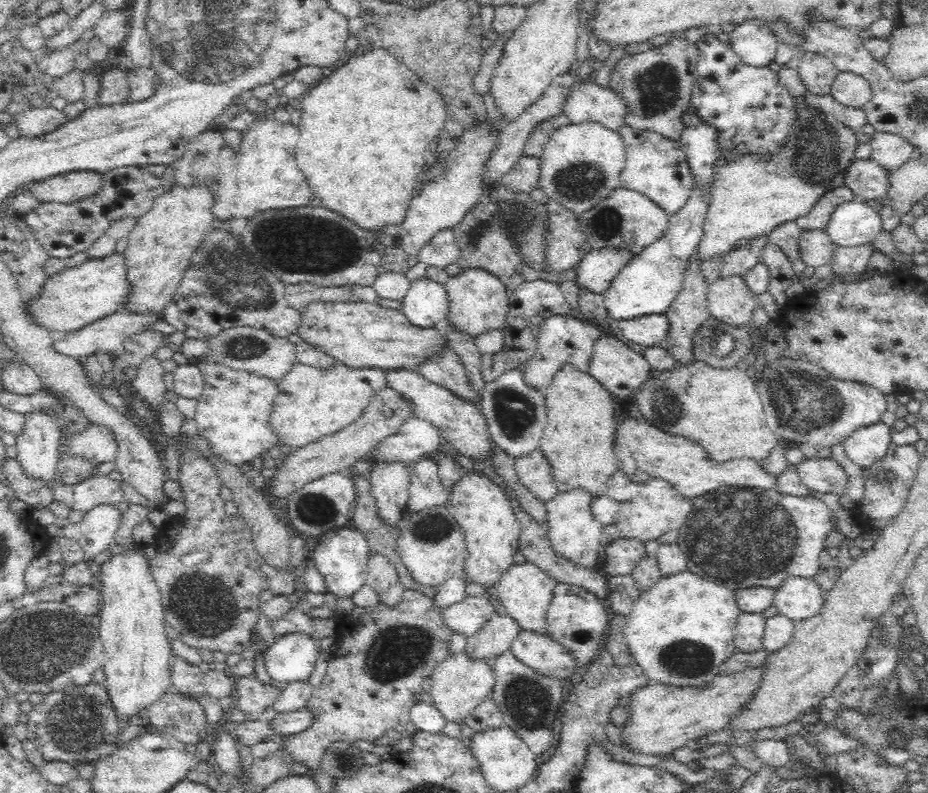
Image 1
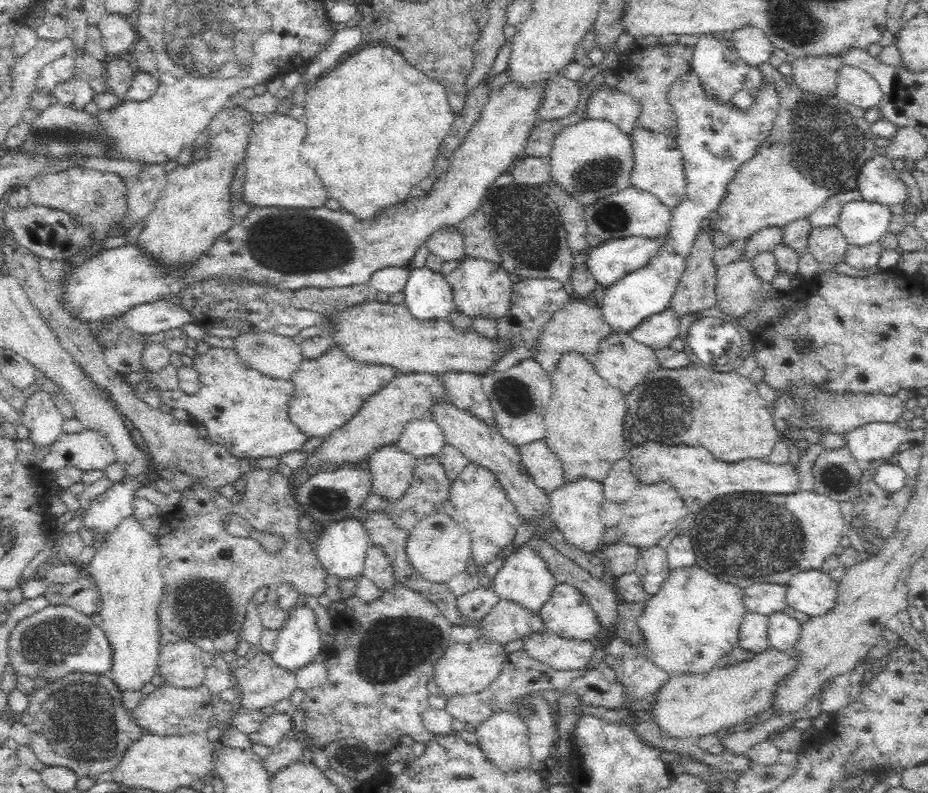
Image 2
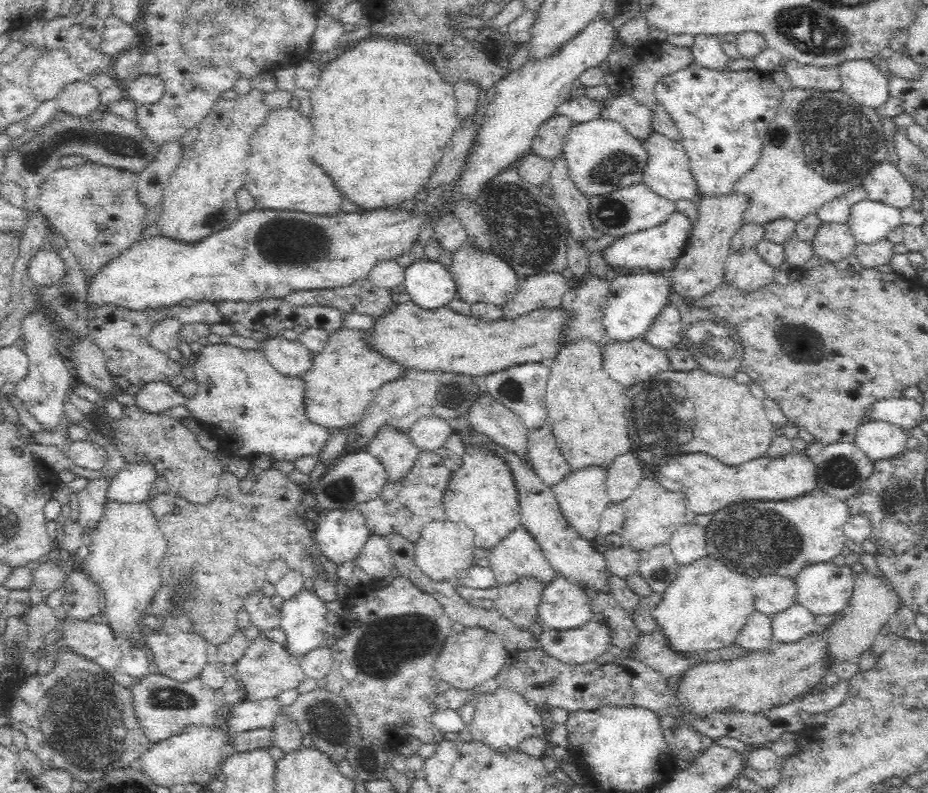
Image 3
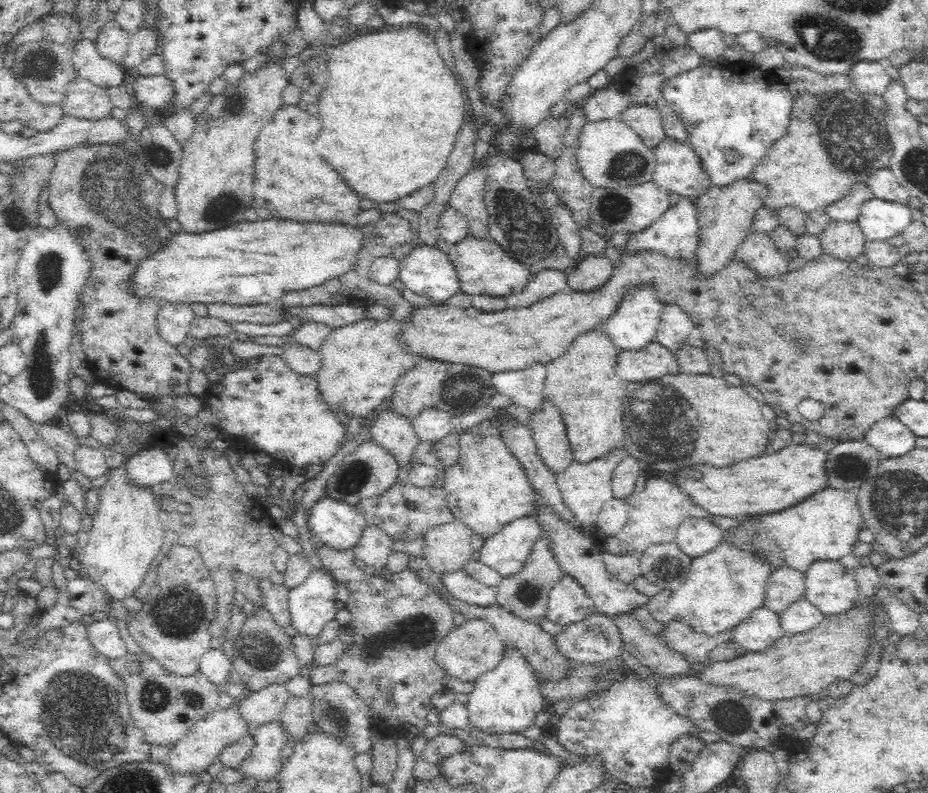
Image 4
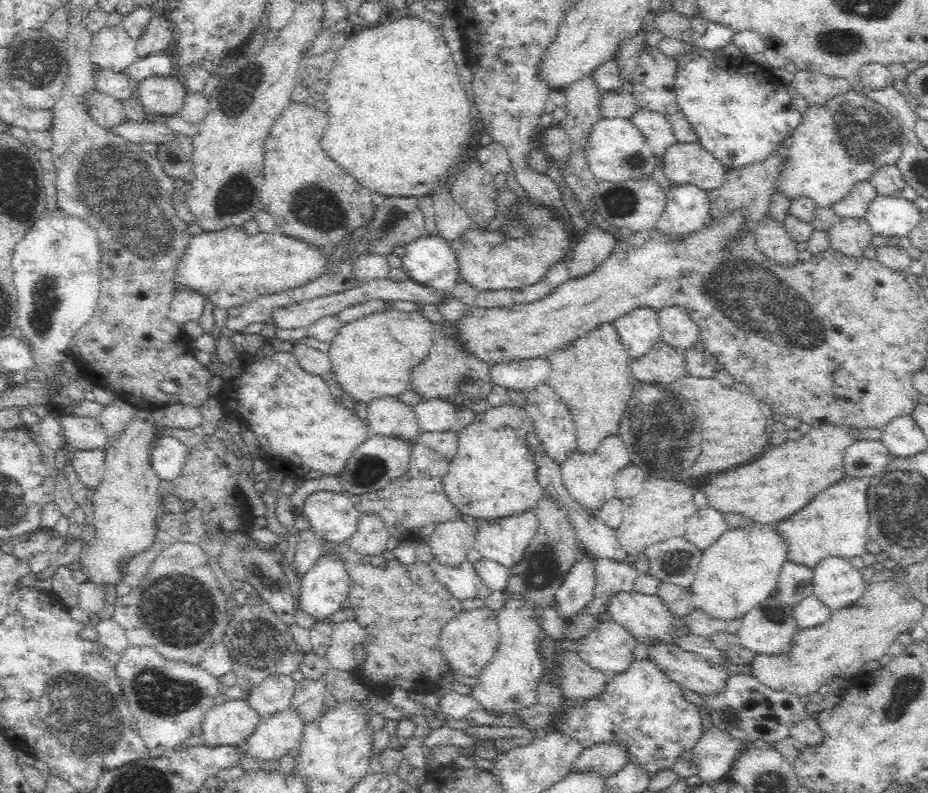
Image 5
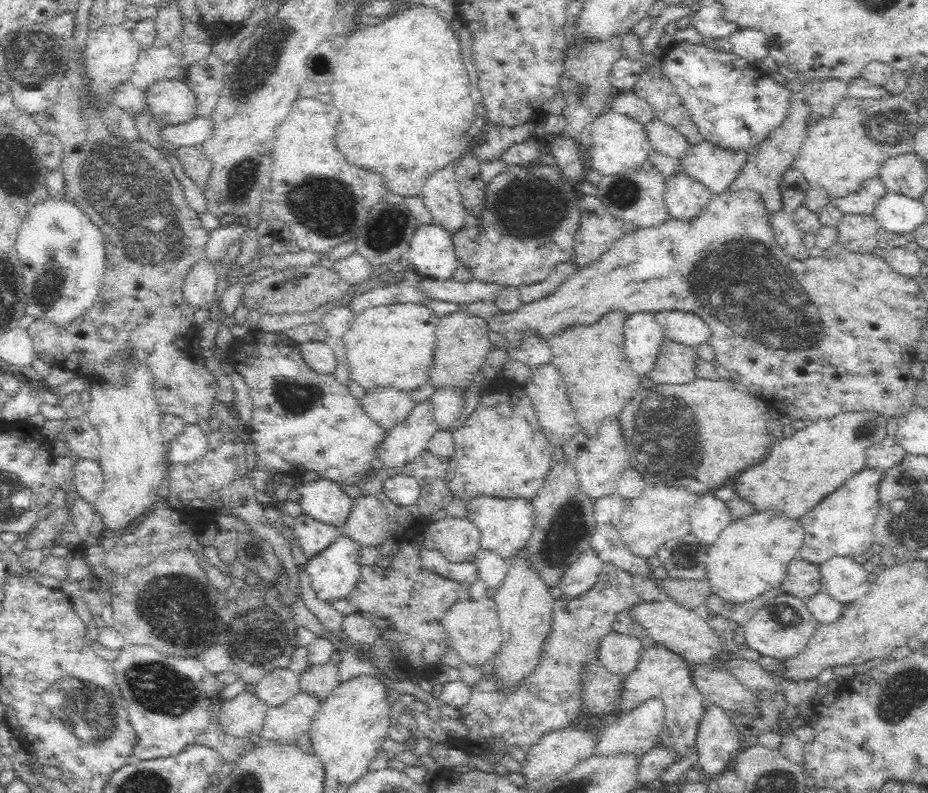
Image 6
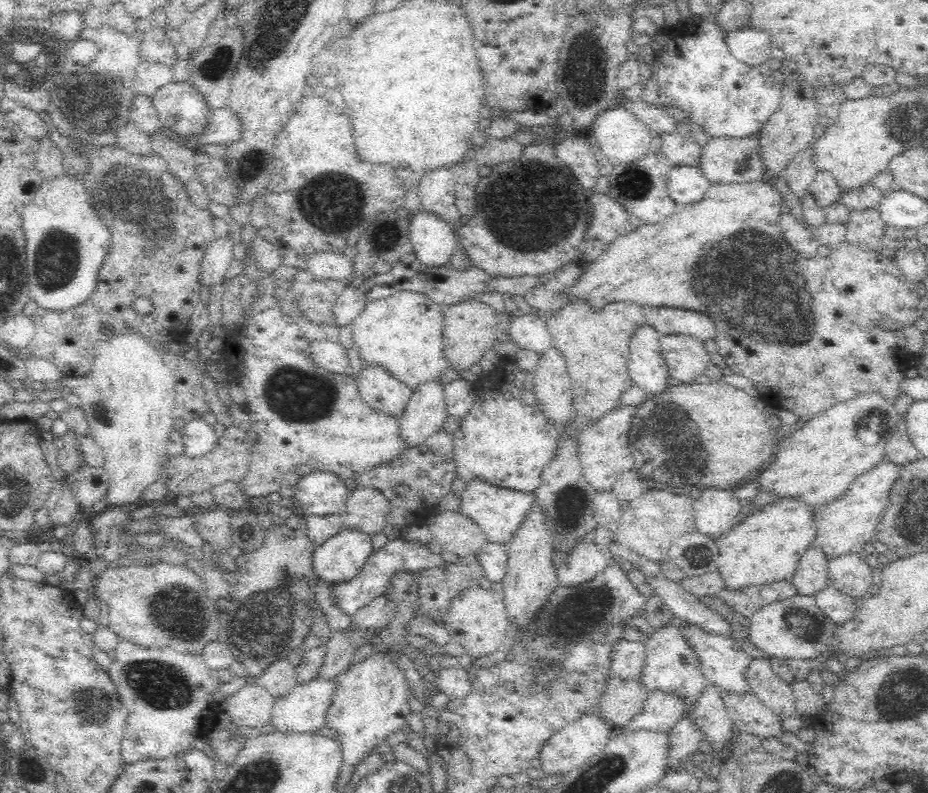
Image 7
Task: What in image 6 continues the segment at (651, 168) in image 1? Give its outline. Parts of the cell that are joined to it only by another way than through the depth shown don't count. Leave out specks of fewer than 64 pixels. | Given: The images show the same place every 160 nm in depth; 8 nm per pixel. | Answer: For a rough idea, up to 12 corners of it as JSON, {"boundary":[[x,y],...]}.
{"boundary":[[703,141],[680,168],[712,194],[738,178],[747,150]]}

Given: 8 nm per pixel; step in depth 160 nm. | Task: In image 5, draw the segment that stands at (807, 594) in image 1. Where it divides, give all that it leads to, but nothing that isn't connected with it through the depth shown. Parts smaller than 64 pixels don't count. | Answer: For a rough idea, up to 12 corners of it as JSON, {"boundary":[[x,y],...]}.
{"boundary":[[844,558],[813,569],[813,595],[833,612],[852,606],[867,588]]}

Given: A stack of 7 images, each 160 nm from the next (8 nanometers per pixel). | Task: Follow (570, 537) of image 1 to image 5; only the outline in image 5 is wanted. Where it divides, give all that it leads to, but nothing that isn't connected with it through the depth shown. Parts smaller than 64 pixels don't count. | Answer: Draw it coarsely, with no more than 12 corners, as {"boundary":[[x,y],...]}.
{"boundary":[[618,434],[560,465],[572,499],[595,513],[630,464]]}

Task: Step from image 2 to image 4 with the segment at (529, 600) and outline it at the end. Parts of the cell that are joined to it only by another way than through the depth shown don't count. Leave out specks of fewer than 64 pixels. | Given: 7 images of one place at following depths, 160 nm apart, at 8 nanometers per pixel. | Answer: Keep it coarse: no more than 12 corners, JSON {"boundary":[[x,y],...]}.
{"boundary":[[534,515],[484,539],[479,562],[507,578],[522,569],[541,532]]}

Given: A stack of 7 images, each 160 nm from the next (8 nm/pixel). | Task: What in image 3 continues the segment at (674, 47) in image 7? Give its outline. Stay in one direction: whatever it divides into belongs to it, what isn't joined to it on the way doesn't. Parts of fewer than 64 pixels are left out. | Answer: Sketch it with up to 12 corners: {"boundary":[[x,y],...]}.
{"boundary":[[693,62],[654,97],[697,194],[758,162],[785,94],[771,73]]}

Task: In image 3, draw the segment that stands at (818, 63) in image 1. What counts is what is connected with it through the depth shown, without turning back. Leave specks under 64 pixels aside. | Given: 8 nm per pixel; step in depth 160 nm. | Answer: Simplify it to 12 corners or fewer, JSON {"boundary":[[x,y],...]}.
{"boundary":[[789,61],[794,89],[842,90],[839,67],[816,68]]}

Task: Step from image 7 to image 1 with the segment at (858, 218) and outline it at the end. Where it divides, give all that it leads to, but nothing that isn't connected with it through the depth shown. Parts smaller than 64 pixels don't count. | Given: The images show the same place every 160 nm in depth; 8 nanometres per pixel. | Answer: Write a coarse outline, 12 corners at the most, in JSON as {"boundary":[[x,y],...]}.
{"boundary":[[802,229],[808,267],[829,264],[837,247],[826,229]]}

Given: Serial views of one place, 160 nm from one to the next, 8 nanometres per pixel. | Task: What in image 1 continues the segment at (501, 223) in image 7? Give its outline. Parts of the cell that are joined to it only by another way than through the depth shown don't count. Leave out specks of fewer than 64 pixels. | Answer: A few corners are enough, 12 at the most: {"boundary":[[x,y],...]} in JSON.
{"boundary":[[498,275],[448,276],[447,318],[475,338],[502,330],[510,292]]}

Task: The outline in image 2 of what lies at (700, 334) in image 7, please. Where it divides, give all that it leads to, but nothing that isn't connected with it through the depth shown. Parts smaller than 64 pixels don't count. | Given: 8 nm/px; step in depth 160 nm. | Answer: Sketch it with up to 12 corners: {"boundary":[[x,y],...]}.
{"boundary":[[668,307],[629,334],[654,350],[678,338],[679,317]]}

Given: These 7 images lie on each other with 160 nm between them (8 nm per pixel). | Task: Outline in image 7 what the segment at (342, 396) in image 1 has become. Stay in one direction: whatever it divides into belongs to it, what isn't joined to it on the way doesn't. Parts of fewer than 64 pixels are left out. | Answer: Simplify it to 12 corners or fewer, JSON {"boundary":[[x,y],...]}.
{"boundary":[[410,289],[351,322],[364,363],[410,388],[440,379],[444,307]]}

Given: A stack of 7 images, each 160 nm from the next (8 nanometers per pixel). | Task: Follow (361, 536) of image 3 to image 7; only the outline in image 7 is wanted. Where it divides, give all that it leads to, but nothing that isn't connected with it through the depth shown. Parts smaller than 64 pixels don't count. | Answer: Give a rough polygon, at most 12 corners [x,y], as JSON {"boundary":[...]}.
{"boundary":[[332,471],[298,479],[292,500],[305,514],[340,514],[346,483]]}

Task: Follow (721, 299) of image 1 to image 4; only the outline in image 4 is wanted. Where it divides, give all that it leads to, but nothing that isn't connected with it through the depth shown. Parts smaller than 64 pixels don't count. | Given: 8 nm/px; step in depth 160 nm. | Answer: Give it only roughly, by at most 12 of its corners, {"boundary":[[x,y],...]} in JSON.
{"boundary":[[751,232],[735,256],[765,277],[790,270],[772,235]]}

